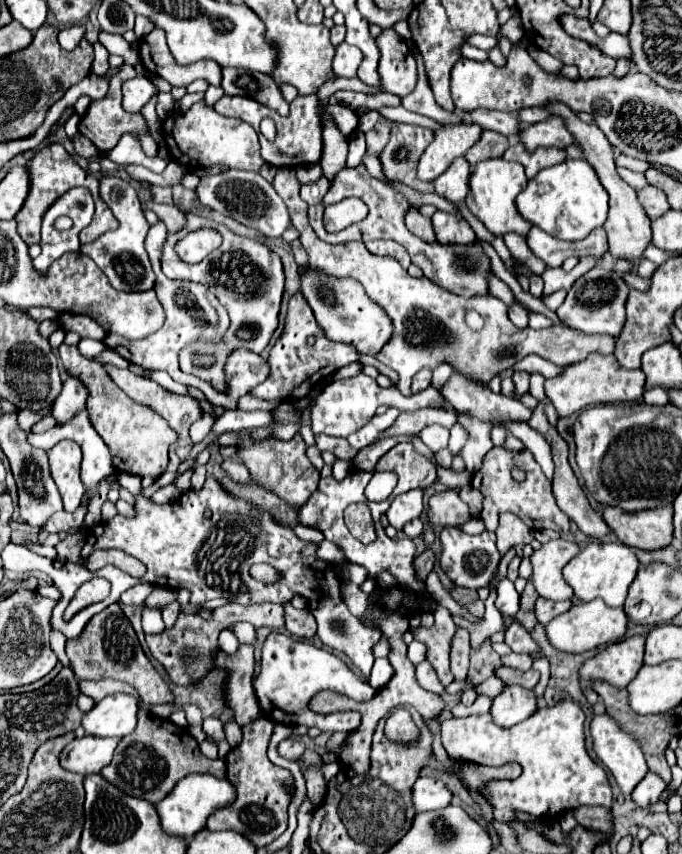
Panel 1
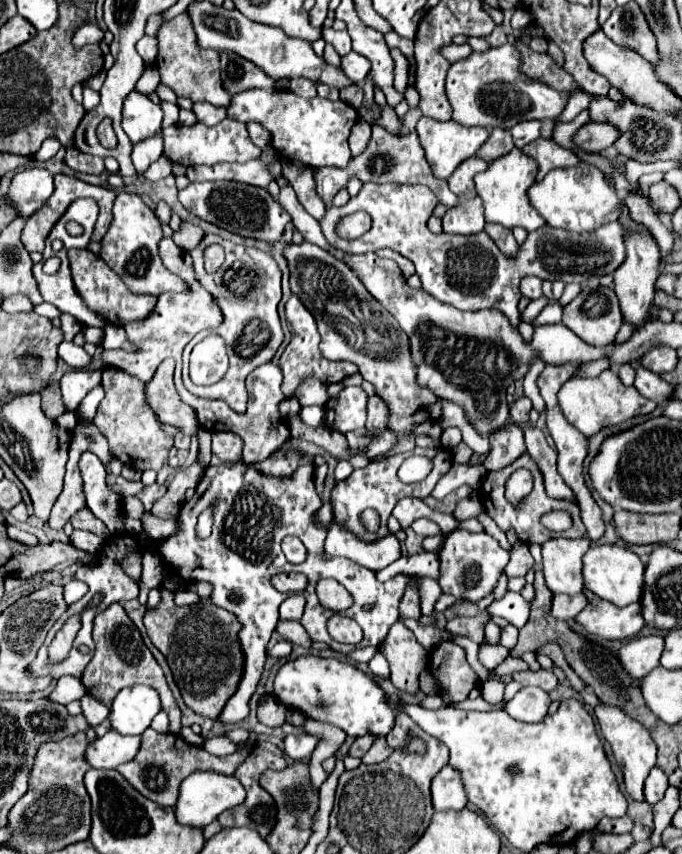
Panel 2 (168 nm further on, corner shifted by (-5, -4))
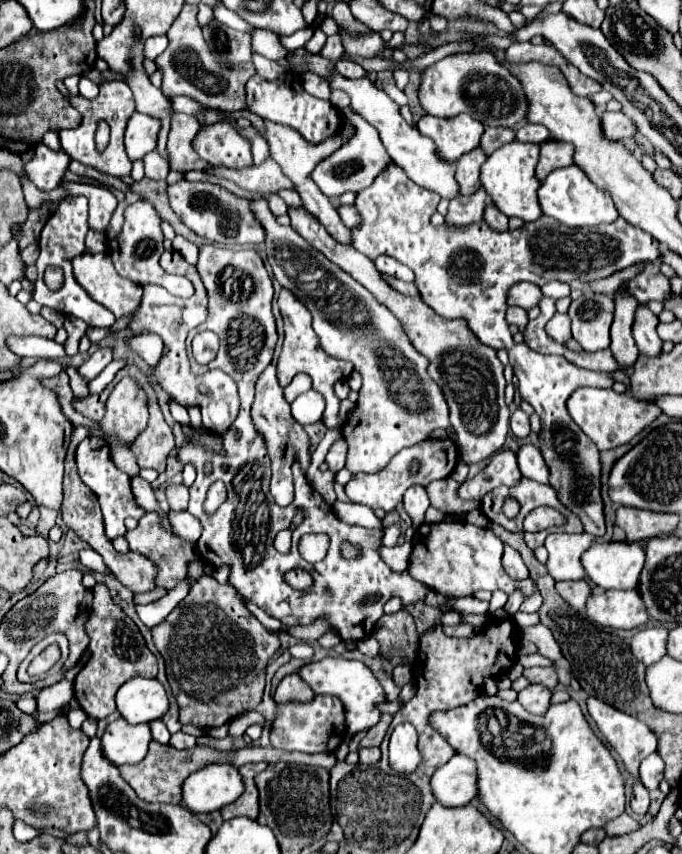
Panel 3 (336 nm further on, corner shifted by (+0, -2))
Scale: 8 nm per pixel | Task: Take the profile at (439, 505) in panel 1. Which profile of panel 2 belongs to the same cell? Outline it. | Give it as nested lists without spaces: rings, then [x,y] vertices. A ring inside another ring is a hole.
[[[461,499],[455,505],[453,517],[457,517],[457,521],[465,521],[465,519],[473,519],[483,511],[483,505],[475,499]]]

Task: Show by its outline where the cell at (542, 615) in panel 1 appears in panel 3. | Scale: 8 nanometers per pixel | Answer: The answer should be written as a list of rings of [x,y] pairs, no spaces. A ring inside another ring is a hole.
[[[560,581],[560,583],[556,583],[556,591],[560,593],[560,597],[564,599],[564,601],[568,601],[570,603],[570,607],[574,609],[574,611],[582,611],[584,609],[584,605],[586,605],[586,599],[590,597],[590,593],[592,593],[592,587],[590,587],[590,583],[588,581]]]

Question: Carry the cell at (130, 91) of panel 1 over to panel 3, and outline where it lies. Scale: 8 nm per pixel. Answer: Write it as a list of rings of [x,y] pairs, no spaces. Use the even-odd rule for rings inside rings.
[[[134,113],[128,121],[126,135],[124,135],[124,145],[130,161],[142,159],[148,151],[156,149],[156,139],[158,139],[160,123],[148,115]]]

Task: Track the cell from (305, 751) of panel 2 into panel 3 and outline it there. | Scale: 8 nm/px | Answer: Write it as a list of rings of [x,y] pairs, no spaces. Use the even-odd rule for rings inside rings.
[[[314,695],[310,703],[300,701],[286,701],[276,705],[276,715],[272,719],[270,729],[270,743],[276,749],[284,751],[302,751],[302,753],[332,753],[346,737],[344,725],[344,705],[338,697],[330,695]],[[340,733],[340,739],[338,739]]]

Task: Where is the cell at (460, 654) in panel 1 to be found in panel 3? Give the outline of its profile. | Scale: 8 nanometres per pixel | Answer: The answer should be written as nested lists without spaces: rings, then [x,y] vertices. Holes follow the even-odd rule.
[[[461,623],[453,627],[447,627],[443,630],[446,635],[454,637],[471,637],[475,632],[474,627],[467,623]]]

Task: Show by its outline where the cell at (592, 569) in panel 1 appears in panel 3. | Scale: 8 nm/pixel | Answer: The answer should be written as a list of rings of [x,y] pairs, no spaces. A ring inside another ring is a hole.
[[[594,543],[584,555],[582,565],[592,583],[604,589],[634,589],[644,565],[644,549],[638,543]]]

